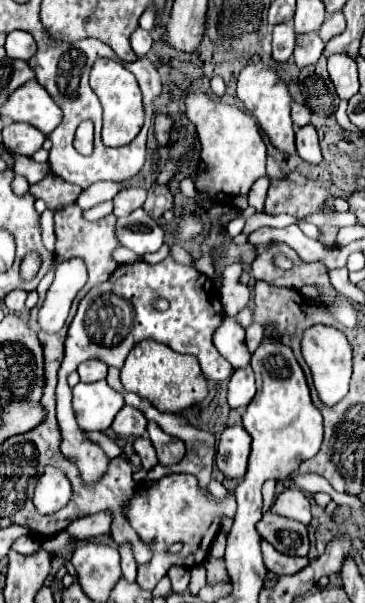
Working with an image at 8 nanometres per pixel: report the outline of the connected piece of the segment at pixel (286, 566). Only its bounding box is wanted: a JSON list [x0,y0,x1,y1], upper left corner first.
[261,540,309,574]

